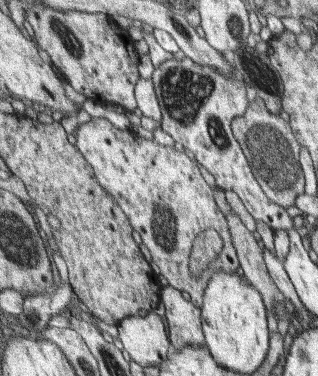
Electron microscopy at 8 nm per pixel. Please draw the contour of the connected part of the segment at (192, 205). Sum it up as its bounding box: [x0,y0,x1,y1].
[76,118,240,308]

